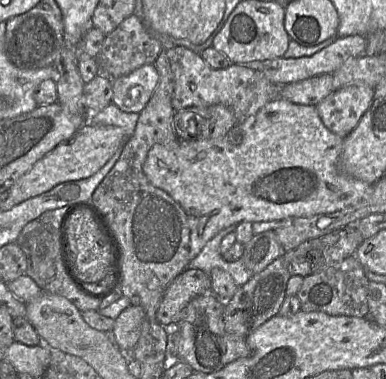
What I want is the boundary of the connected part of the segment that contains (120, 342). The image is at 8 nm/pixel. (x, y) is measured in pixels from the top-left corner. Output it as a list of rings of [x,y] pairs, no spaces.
[[[131,304],[114,319],[114,327],[110,335],[122,352],[129,353],[135,348],[144,317],[143,308]]]

